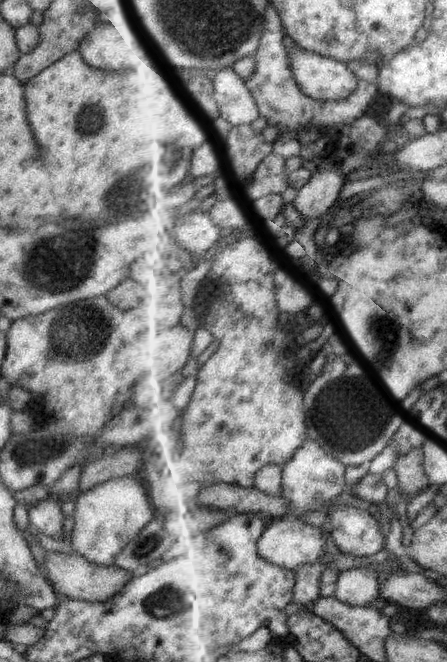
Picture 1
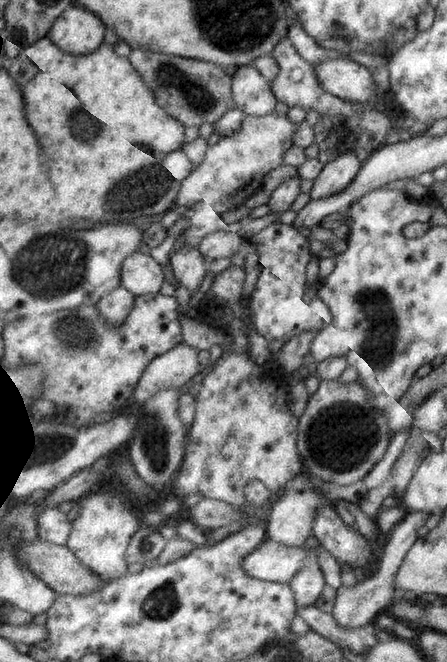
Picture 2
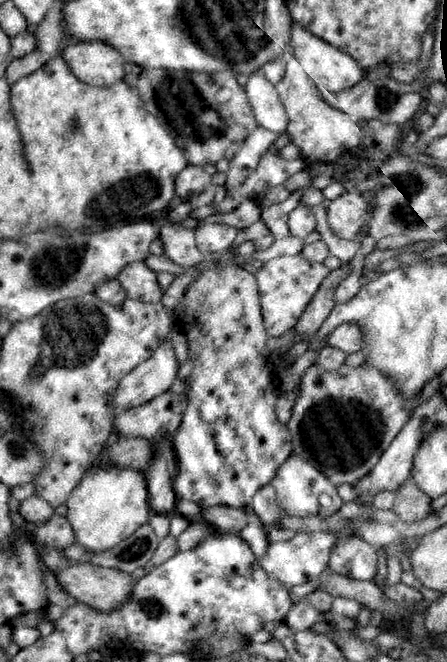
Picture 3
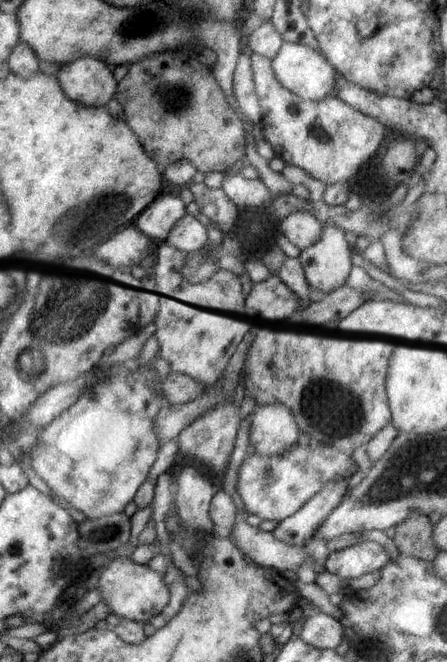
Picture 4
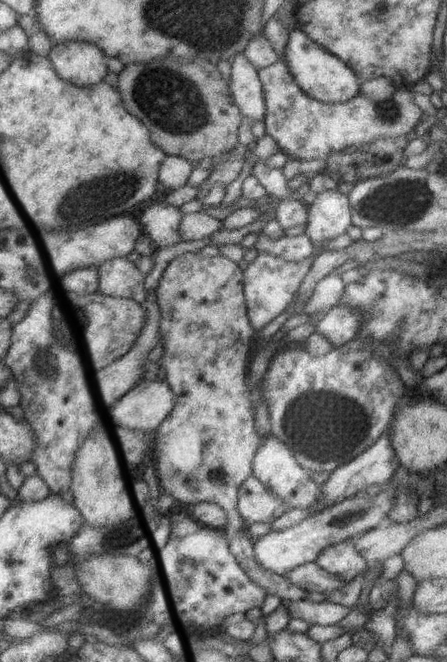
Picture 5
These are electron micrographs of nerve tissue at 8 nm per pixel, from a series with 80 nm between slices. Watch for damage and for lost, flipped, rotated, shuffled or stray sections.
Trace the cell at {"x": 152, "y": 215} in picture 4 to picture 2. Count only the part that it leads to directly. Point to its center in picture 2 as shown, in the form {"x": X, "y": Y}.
{"x": 186, "y": 264}

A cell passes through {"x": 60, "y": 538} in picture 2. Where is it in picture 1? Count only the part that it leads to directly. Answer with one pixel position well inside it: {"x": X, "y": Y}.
{"x": 46, "y": 515}

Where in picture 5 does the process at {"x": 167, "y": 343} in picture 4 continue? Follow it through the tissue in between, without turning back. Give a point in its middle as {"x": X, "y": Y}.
{"x": 205, "y": 449}

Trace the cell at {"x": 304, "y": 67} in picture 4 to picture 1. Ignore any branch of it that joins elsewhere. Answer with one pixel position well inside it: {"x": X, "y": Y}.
{"x": 321, "y": 79}

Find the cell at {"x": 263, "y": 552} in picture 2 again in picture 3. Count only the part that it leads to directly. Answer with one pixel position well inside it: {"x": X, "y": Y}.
{"x": 303, "y": 558}

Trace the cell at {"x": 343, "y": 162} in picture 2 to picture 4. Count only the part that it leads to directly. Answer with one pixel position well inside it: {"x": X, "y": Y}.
{"x": 326, "y": 265}

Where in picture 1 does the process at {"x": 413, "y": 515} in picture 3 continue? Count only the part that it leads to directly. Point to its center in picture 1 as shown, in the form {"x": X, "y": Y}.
{"x": 409, "y": 469}

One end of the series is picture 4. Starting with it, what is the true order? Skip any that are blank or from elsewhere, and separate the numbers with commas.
4, 5, 3, 1, 2

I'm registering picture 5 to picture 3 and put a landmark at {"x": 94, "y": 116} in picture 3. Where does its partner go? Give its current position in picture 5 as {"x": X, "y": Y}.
{"x": 77, "y": 109}

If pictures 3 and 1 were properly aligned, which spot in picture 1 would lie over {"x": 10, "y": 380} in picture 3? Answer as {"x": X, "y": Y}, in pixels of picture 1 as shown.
{"x": 15, "y": 379}

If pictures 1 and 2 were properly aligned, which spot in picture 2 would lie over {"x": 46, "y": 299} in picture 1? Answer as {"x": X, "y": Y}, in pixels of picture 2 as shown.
{"x": 41, "y": 301}

